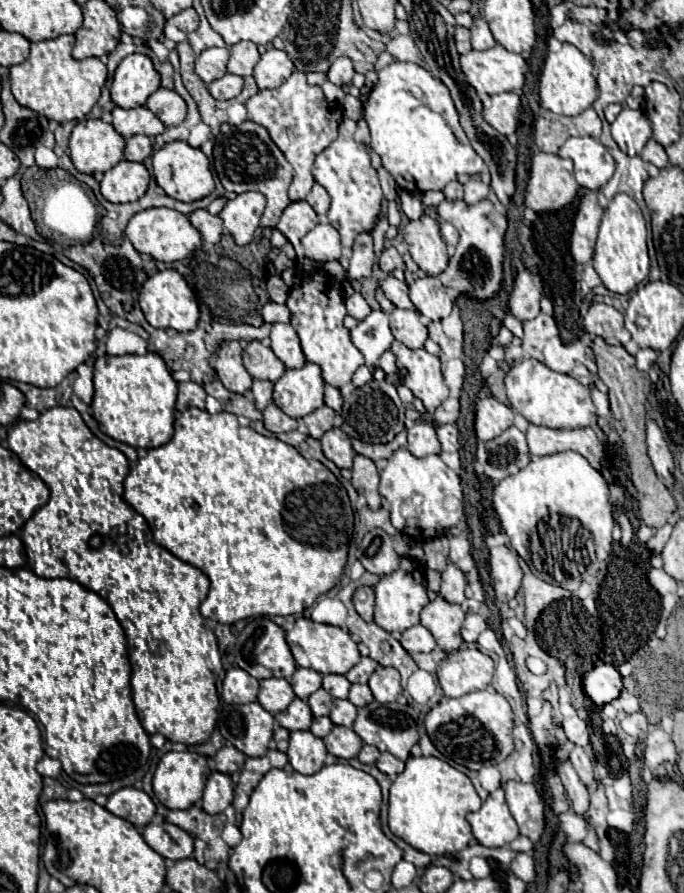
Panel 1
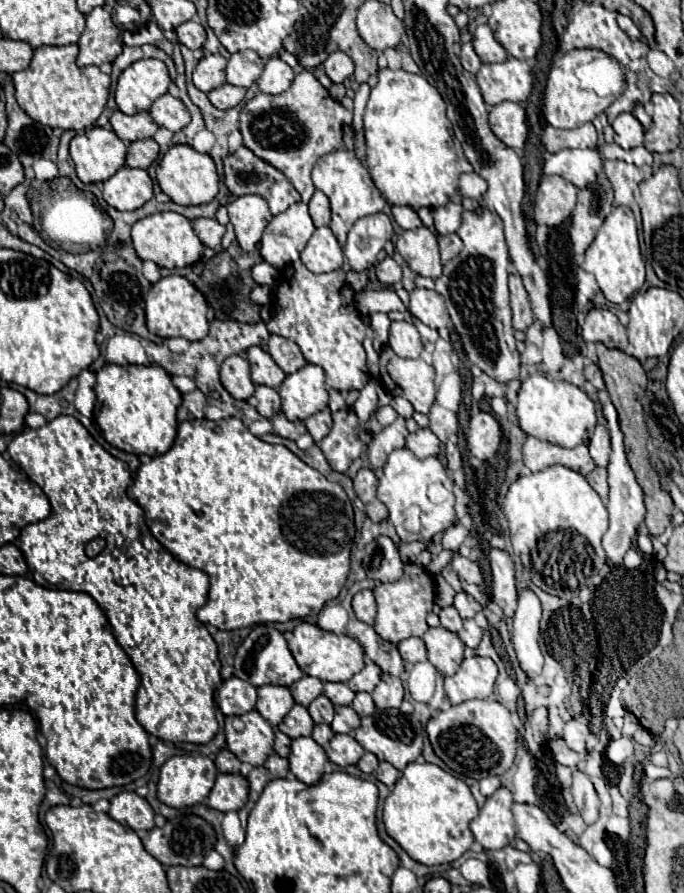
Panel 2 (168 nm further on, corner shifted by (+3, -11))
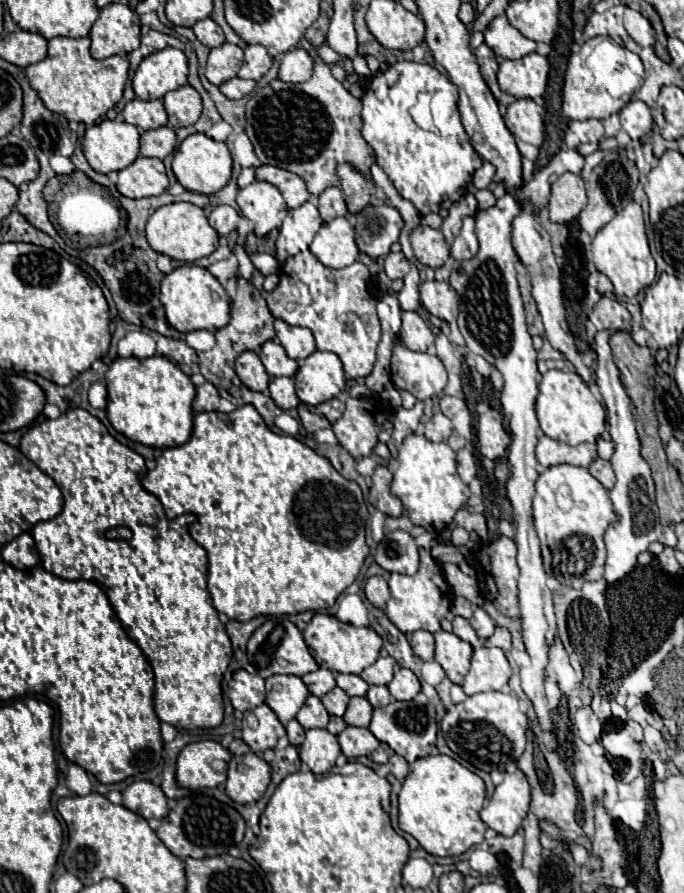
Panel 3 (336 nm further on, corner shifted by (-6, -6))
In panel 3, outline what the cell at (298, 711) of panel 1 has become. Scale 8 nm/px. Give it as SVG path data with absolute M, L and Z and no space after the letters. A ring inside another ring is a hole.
M308 696L306 704L300 708L300 712L296 716L296 720L302 724L304 730L310 730L310 728L326 728L328 718L330 718L330 714L326 712L326 708L320 702L320 698L316 698L316 696Z

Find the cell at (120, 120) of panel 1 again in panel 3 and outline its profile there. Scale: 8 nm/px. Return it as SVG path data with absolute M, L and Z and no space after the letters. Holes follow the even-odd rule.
M134 98L132 102L126 104L124 108L124 120L128 124L134 124L138 126L140 130L150 130L150 128L160 128L168 122L168 116L166 116L166 110L164 110L164 104L162 100L140 100L140 98Z

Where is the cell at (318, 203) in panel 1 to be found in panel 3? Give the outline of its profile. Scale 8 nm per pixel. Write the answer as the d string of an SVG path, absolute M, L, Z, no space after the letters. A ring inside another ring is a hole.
M338 186L326 188L318 196L318 212L320 212L324 222L330 222L330 220L334 220L338 216L346 216L348 208L346 208L346 202L344 202L342 190Z

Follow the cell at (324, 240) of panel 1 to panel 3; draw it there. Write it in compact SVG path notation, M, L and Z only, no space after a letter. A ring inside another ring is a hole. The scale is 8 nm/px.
M346 218L326 222L316 232L310 252L328 268L346 268L358 260L354 228Z

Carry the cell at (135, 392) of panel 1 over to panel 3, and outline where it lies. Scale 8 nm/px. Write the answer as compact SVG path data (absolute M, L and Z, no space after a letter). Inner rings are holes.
M152 356L146 360L116 358L104 378L108 386L106 414L120 434L152 448L182 446L190 438L196 388L178 364L164 356Z

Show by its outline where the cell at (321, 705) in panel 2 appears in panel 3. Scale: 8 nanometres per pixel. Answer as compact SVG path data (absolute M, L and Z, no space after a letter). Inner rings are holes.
M338 686L334 690L330 690L326 696L322 696L322 704L334 716L344 716L348 700L350 700L350 696L342 688L338 688Z

